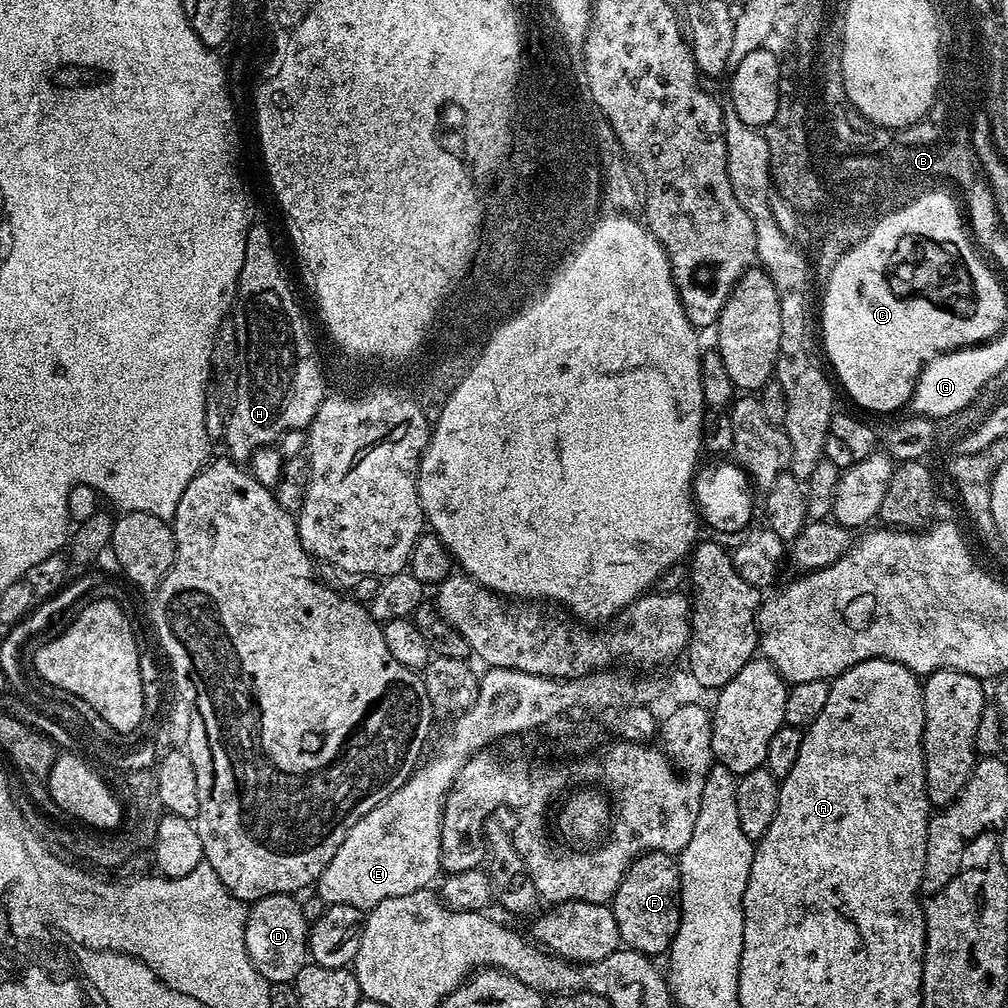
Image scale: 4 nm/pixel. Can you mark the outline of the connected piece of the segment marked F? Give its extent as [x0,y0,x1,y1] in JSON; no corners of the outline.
[610,852,680,958]

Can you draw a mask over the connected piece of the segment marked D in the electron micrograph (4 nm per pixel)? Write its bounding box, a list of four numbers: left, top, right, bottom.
[244,895,310,984]

